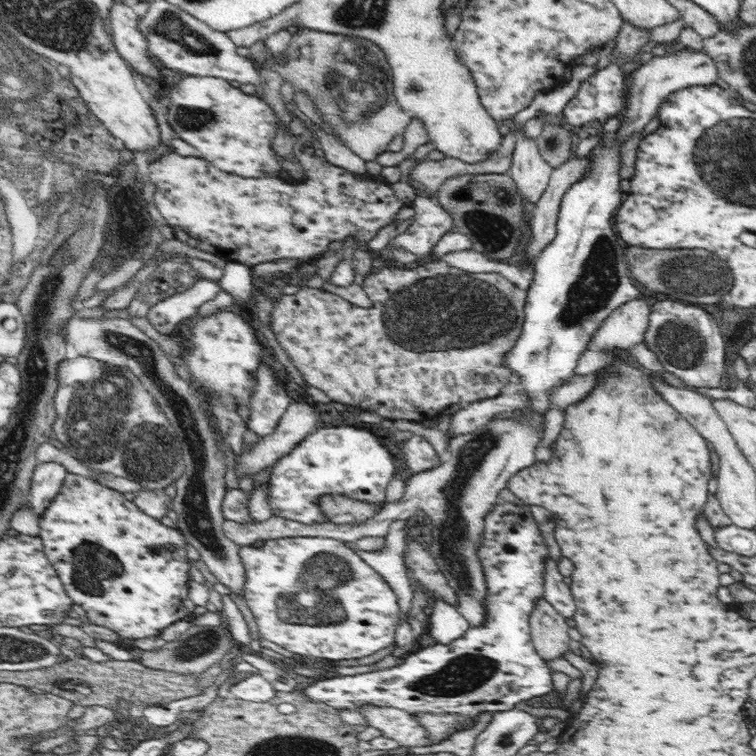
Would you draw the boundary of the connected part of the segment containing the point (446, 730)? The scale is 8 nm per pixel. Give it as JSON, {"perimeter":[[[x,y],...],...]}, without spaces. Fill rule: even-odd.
{"perimeter":[[[420,712],[412,717],[416,721],[420,721],[424,729],[428,731],[428,737],[433,742],[432,745],[441,743],[455,732],[472,728],[477,720],[477,717],[472,719],[462,714],[430,714],[429,712]]]}

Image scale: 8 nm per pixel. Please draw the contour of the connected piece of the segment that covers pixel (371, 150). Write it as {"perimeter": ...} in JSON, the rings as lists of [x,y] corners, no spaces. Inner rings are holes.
{"perimeter":[[[312,29],[300,31],[292,35],[285,52],[285,61],[276,63],[271,58],[269,66],[281,76],[283,82],[290,83],[295,90],[303,90],[309,94],[323,120],[331,126],[331,130],[337,134],[339,140],[365,161],[374,162],[379,154],[386,152],[388,144],[398,134],[403,134],[410,120],[414,118],[411,112],[402,110],[402,107],[396,104],[392,90],[392,70],[386,56],[380,46],[366,38],[330,34]]]}

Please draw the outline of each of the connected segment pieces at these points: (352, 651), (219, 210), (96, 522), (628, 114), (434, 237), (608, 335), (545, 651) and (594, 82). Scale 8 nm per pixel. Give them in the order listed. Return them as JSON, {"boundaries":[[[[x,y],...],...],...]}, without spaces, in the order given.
{"boundaries":[[[[298,536],[265,540],[258,547],[240,545],[239,550],[245,568],[243,597],[254,615],[259,634],[266,640],[294,654],[329,661],[370,656],[394,642],[401,613],[396,593],[381,574],[342,541]]],[[[171,152],[161,159],[150,163],[147,167],[147,174],[149,176],[141,178],[141,181],[151,180],[155,184],[156,190],[153,194],[152,202],[154,202],[155,207],[160,211],[165,222],[174,228],[178,240],[183,241],[192,248],[215,254],[220,258],[225,258],[227,261],[247,265],[250,268],[266,262],[276,262],[276,260],[282,260],[282,258],[287,258],[288,260],[293,258],[300,261],[313,259],[314,257],[322,256],[328,250],[330,242],[351,242],[351,240],[357,240],[362,245],[367,244],[378,234],[380,228],[384,228],[387,224],[392,224],[396,220],[396,214],[405,207],[404,202],[400,201],[400,198],[394,193],[392,184],[379,176],[369,176],[367,179],[360,179],[359,175],[355,175],[336,165],[328,164],[324,160],[324,156],[316,156],[316,164],[312,164],[312,166],[308,166],[304,170],[306,170],[308,180],[298,182],[298,184],[292,184],[292,180],[280,180],[280,176],[258,176],[258,178],[252,176],[252,180],[236,180],[236,176],[218,170],[212,163],[209,163],[200,156],[185,157]]],[[[68,473],[56,498],[50,502],[48,508],[45,508],[44,512],[39,516],[39,527],[39,537],[43,540],[48,561],[56,569],[56,573],[58,573],[58,577],[60,577],[60,581],[62,581],[62,585],[64,585],[64,589],[66,589],[66,593],[72,599],[72,602],[80,605],[87,612],[86,621],[90,624],[98,624],[98,626],[110,628],[110,630],[114,630],[122,637],[136,640],[150,636],[160,636],[164,628],[174,624],[174,622],[178,622],[178,620],[184,620],[186,616],[193,612],[195,604],[188,598],[187,585],[190,580],[188,578],[190,564],[186,546],[188,546],[189,542],[179,528],[170,528],[160,523],[158,519],[144,514],[129,495],[104,486],[102,483],[94,481],[94,479]]],[[[689,49],[668,53],[664,56],[652,56],[647,63],[643,63],[631,73],[632,83],[625,92],[625,109],[621,118],[621,127],[617,132],[619,140],[623,143],[634,132],[641,132],[643,128],[657,114],[657,109],[664,99],[671,93],[688,88],[689,86],[714,85],[720,78],[716,70],[715,62],[702,51]]],[[[416,195],[412,206],[415,210],[413,222],[409,227],[396,237],[389,238],[387,249],[403,248],[412,254],[427,256],[430,254],[432,247],[445,235],[450,229],[454,228],[453,218],[448,211],[440,204],[435,204],[431,198],[422,195]]],[[[645,298],[622,304],[604,319],[595,336],[592,336],[594,348],[602,352],[629,351],[643,343],[649,314]]],[[[546,599],[536,600],[528,618],[530,636],[536,652],[547,662],[563,658],[568,652],[570,636],[568,622]]],[[[610,63],[603,69],[596,69],[588,81],[580,84],[576,96],[572,96],[568,100],[568,104],[564,106],[562,113],[566,117],[566,124],[582,128],[586,122],[599,121],[600,123],[604,123],[608,118],[612,118],[614,114],[618,114],[623,106],[625,83],[623,74],[623,68],[613,63]]]]}

